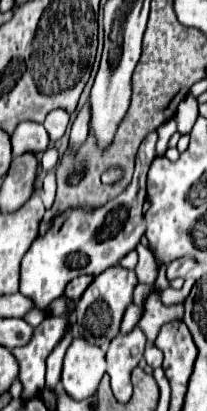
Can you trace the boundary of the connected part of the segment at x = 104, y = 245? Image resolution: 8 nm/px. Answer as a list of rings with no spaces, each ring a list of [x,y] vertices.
[[[150,133],[141,143],[132,177],[132,183],[128,189],[118,195],[116,199],[108,201],[106,205],[98,209],[88,207],[76,207],[70,209],[64,223],[52,231],[52,227],[46,231],[46,235],[38,235],[26,255],[22,257],[22,275],[20,275],[20,293],[24,297],[32,299],[34,307],[46,311],[46,307],[62,297],[64,287],[68,281],[80,275],[100,275],[104,269],[114,267],[120,263],[120,259],[132,251],[140,237],[144,235],[144,221],[142,221],[142,205],[146,199],[147,174],[154,157],[156,157],[156,133]]]

